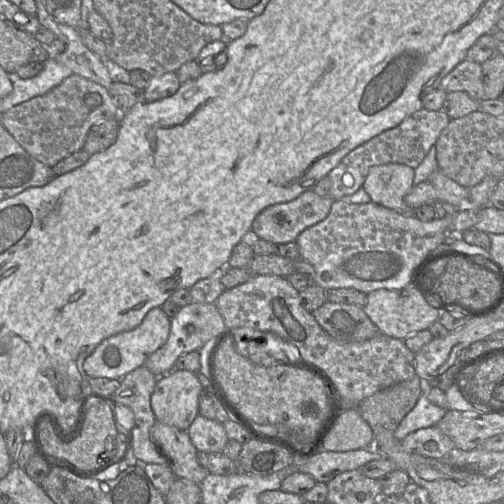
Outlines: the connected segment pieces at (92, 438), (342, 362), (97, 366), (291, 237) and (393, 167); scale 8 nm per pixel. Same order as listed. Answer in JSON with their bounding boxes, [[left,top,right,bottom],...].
[[38,394,120,470],[216,275,416,409],[83,307,171,382],[251,190,334,245],[362,163,415,214]]

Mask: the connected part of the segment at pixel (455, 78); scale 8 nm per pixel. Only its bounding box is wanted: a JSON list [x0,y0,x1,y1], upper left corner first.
[439,58,484,101]

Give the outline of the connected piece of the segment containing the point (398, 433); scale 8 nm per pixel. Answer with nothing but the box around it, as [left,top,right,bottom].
[395,382,446,440]

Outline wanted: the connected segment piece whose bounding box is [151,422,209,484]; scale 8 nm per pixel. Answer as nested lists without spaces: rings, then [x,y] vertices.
[[[160,422],[151,429],[151,438],[168,460],[176,478],[201,484],[209,471],[198,461],[198,450],[187,431]]]

